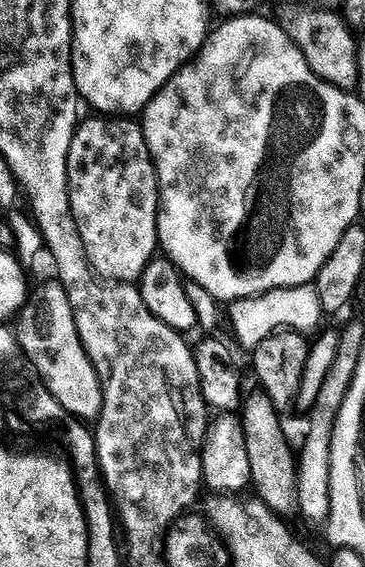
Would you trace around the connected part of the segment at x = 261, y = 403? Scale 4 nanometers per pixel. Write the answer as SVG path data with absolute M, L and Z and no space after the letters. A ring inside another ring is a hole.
M261 389L245 392L240 407L240 422L246 438L253 489L258 490L257 498L271 509L279 509L296 495L296 459L290 453L290 443L282 432L282 423L278 420L279 408Z

